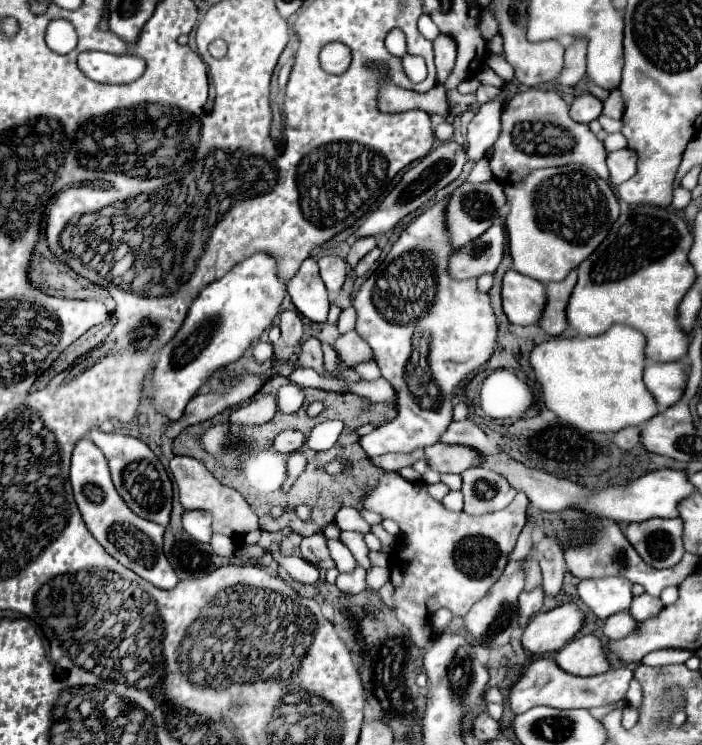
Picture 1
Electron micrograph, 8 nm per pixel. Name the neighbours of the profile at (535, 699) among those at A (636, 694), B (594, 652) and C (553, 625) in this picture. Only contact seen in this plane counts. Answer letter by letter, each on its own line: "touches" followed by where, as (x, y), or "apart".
A: touches (628, 687)
B: touches (575, 675)
C: touches (542, 655)

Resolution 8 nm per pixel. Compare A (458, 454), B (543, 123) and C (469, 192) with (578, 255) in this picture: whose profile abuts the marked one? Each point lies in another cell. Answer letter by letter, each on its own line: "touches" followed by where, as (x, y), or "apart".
A: apart
B: touches (558, 166)
C: touches (506, 199)

